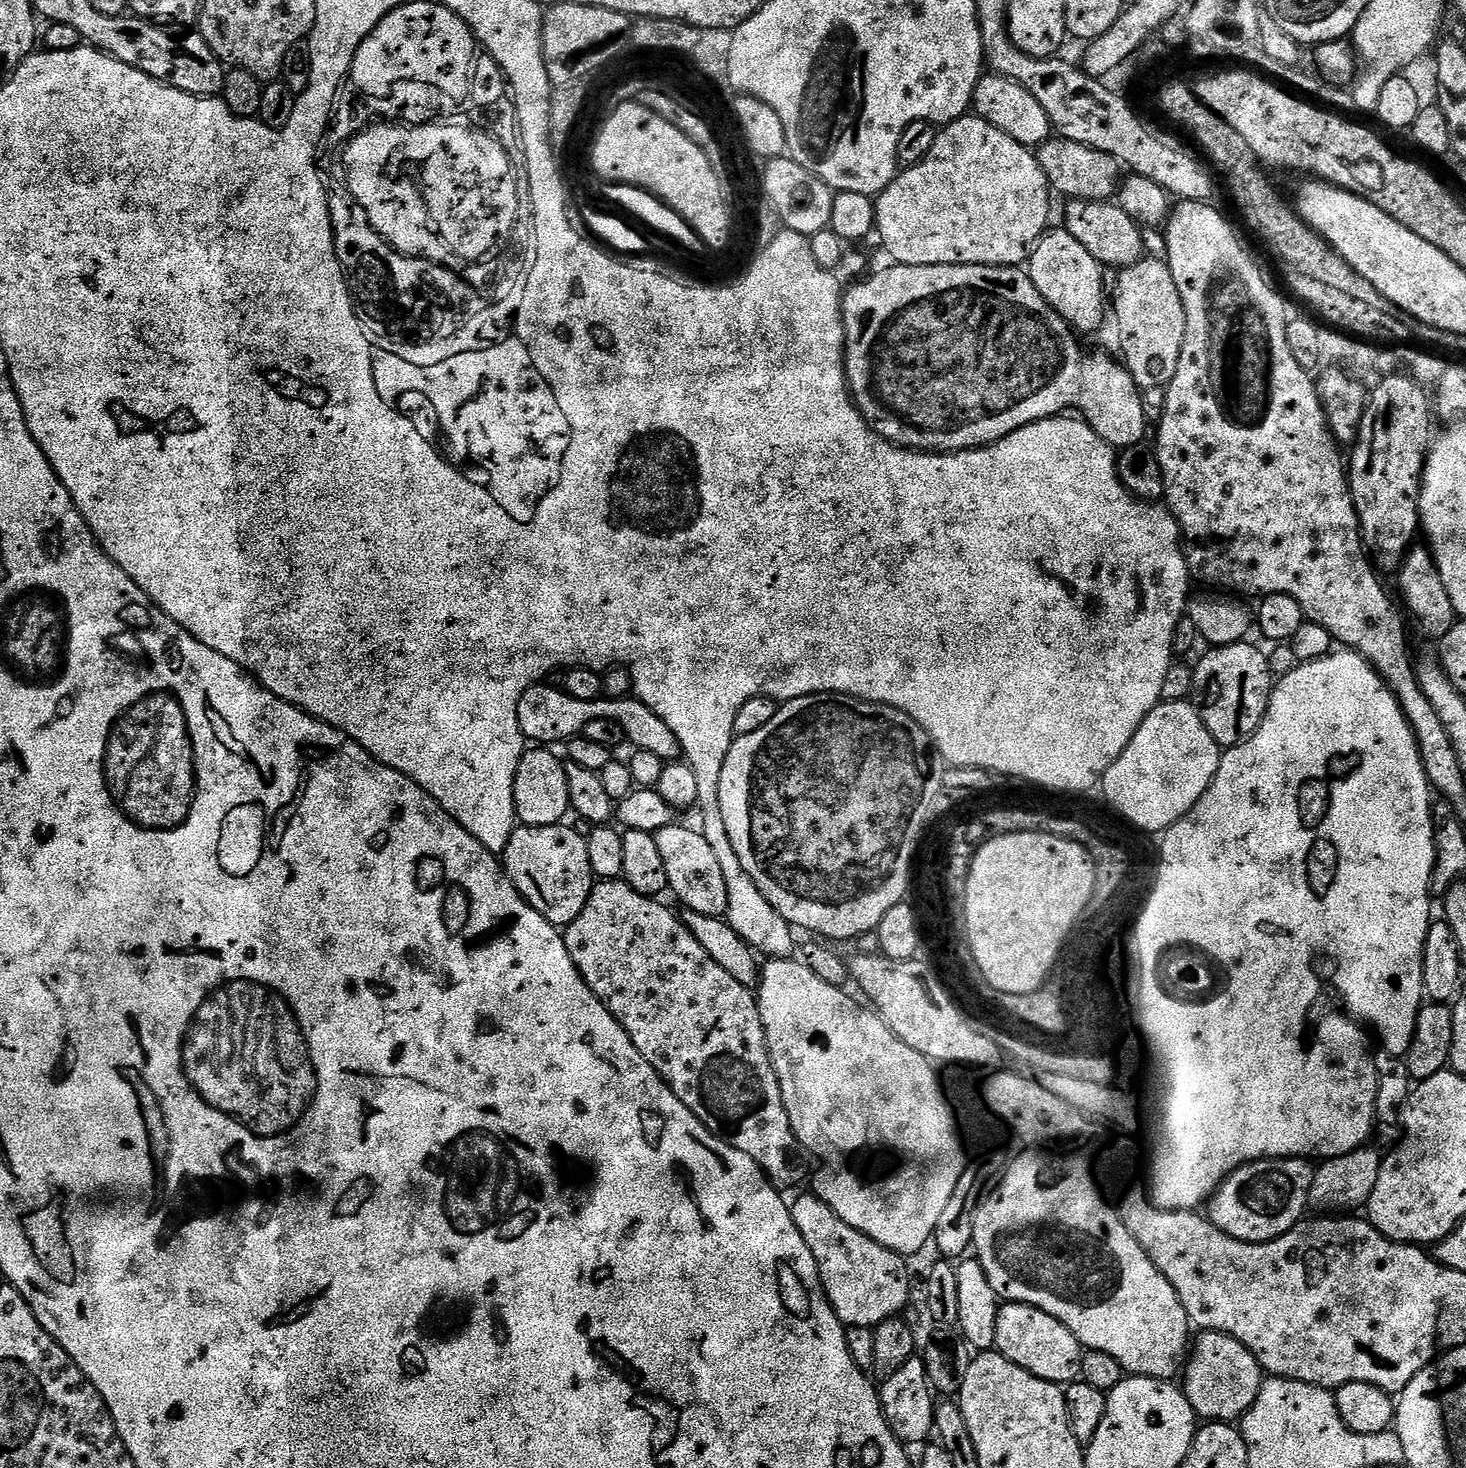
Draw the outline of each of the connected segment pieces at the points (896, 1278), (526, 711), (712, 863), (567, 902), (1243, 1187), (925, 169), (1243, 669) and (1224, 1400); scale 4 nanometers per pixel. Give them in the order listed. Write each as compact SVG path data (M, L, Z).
M815 1194L793 1199L790 1207L802 1242L806 1242L810 1254L814 1254L826 1298L844 1325L873 1329L877 1324L899 1317L909 1307L911 1288L905 1257L901 1253L891 1252L874 1242L874 1238L842 1222L842 1218L838 1218L838 1214Z
M541 682L534 684L526 689L522 694L522 698L518 702L518 726L522 730L525 741L535 742L540 746L556 746L561 742L567 742L583 733L586 722L594 722L594 718L610 718L617 720L624 731L625 741L633 749L642 751L652 751L663 762L676 762L681 759L682 749L678 738L674 738L674 730L670 730L670 726L666 726L666 722L662 722L662 718L658 718L658 714L654 714L654 710L650 710L642 701L629 698L629 700L608 700L609 698L601 698L599 700L591 700L590 702L578 702L578 698L570 698L559 687L547 688L547 683Z
M673 822L654 835L658 842L658 850L662 853L662 862L666 865L668 892L676 895L689 912L727 917L726 877L722 875L718 857L706 842L703 831L696 829L695 832L692 828L683 828L679 822Z
M561 822L537 828L518 826L512 831L510 842L502 854L504 871L508 873L524 901L534 910L538 910L538 914L542 914L542 918L546 918L551 924L557 926L572 924L574 918L578 918L578 914L582 914L594 883L587 839L583 835L579 836L574 829L567 828L566 825L567 823Z
M1307 1159L1293 1160L1291 1164L1285 1160L1256 1160L1252 1164L1243 1164L1217 1185L1207 1201L1206 1215L1214 1226L1218 1226L1218 1230L1230 1234L1230 1238L1238 1238L1247 1244L1265 1244L1268 1240L1276 1240L1305 1219L1304 1210L1309 1207L1308 1191L1311 1188L1313 1173L1313 1165Z
M965 114L945 124L936 133L930 154L912 168L903 169L886 191L875 197L876 226L884 248L896 264L938 266L939 264L985 264L1020 266L1027 261L1048 224L1050 185L1039 159L1025 145L1002 134L981 116Z
M1241 642L1213 647L1197 664L1194 664L1191 695L1194 697L1196 710L1200 713L1206 730L1210 730L1210 734L1214 737L1216 743L1224 750L1233 748L1236 744L1241 744L1249 736L1255 734L1266 714L1268 703L1272 697L1274 675L1272 676L1271 670L1268 669L1268 660L1250 643Z
M1205 1332L1193 1343L1184 1367L1184 1393L1197 1417L1206 1422L1233 1423L1252 1408L1261 1392L1264 1371L1250 1350L1221 1332Z

